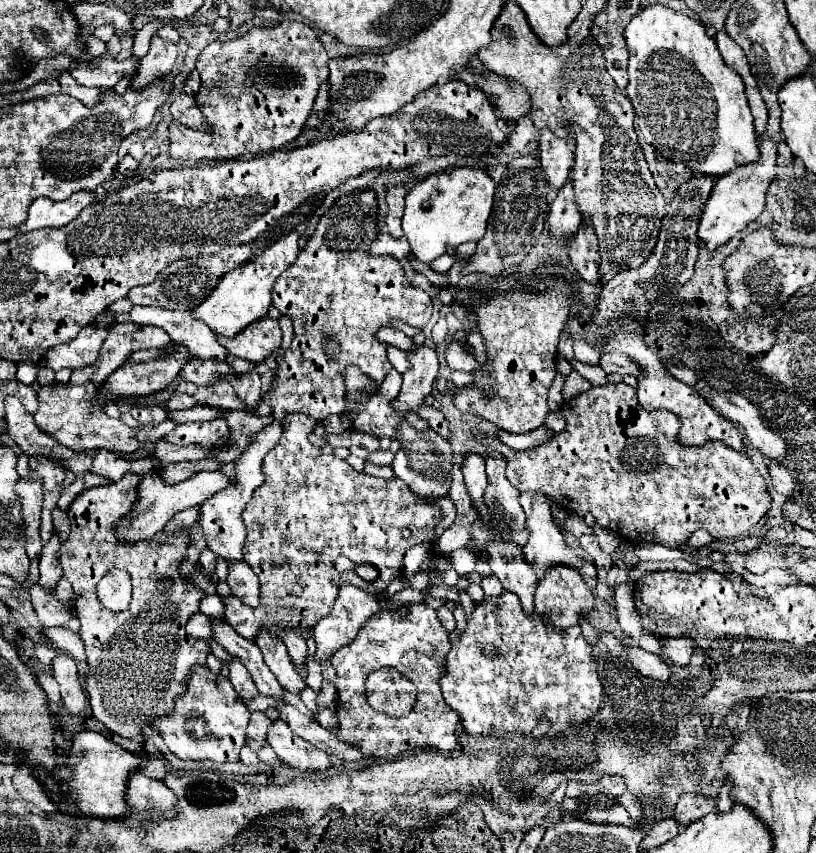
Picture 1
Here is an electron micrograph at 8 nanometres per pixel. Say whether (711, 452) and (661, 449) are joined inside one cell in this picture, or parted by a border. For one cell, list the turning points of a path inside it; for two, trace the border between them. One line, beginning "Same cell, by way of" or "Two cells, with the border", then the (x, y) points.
Same cell, by way of (686, 451)

